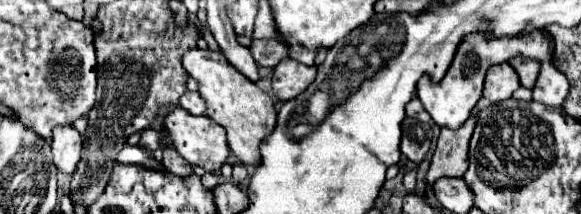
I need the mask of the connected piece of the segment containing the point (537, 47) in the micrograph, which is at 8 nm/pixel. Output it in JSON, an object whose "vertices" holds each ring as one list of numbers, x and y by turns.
{"vertices":[[533,30,527,34,517,34,517,36,503,36,503,38,495,38,489,32,475,32,475,34,467,34,457,52,455,58,447,70,447,74,443,76,443,80,433,82,429,76,423,76,417,84,417,96,423,102,425,110,431,114,433,122,437,126,447,126,447,128,459,128,469,116,473,106,477,104,477,100,481,98,481,90,483,90,483,80,487,70,493,64,501,64,507,62,515,56,523,56,523,58,531,58,537,62,549,60,551,58,551,40,545,38,543,30]]}

